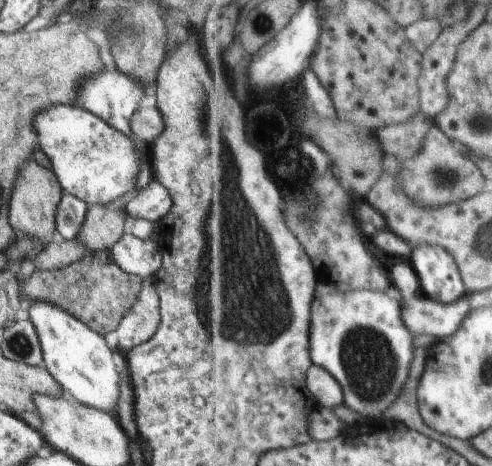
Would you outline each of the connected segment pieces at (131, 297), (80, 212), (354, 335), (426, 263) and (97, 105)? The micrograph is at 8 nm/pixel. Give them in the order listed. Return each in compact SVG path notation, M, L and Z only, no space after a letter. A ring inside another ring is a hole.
M105 250L86 252L86 255L81 260L60 270L43 272L36 270L27 280L23 280L21 284L17 280L17 286L18 294L23 299L41 301L46 298L47 302L52 302L55 307L69 314L72 318L79 320L91 331L104 336L117 327L119 320L124 316L125 312L129 311L136 302L137 294L142 288L142 282L141 278L126 274L125 271L120 270L118 265L112 260L110 252Z
M62 192L54 217L55 229L64 240L77 237L86 216L86 205L71 194Z
M319 284L314 306L312 307L311 353L314 365L321 366L334 376L342 387L344 405L363 417L380 419L380 416L397 400L397 397L409 378L409 368L415 356L413 342L414 334L409 332L403 312L397 300L383 292L369 292L357 290L355 294L343 292L335 284L323 286Z
M438 245L413 248L411 263L419 274L425 294L439 302L457 302L467 290L453 254Z
M115 70L115 74L111 72L103 72L97 74L95 78L89 78L87 82L83 82L83 86L77 90L77 104L81 104L87 112L91 112L93 116L102 119L107 125L110 125L116 132L124 135L137 148L145 148L143 144L131 133L129 122L133 112L141 103L143 98L148 100L151 98L151 91L147 87L137 85L130 77L123 75Z

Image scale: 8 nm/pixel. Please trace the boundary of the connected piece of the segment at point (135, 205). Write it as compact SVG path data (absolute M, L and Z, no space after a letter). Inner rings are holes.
M153 178L143 189L126 196L125 202L121 206L124 208L124 213L128 216L127 221L129 225L136 218L157 223L170 210L171 204L170 193Z

